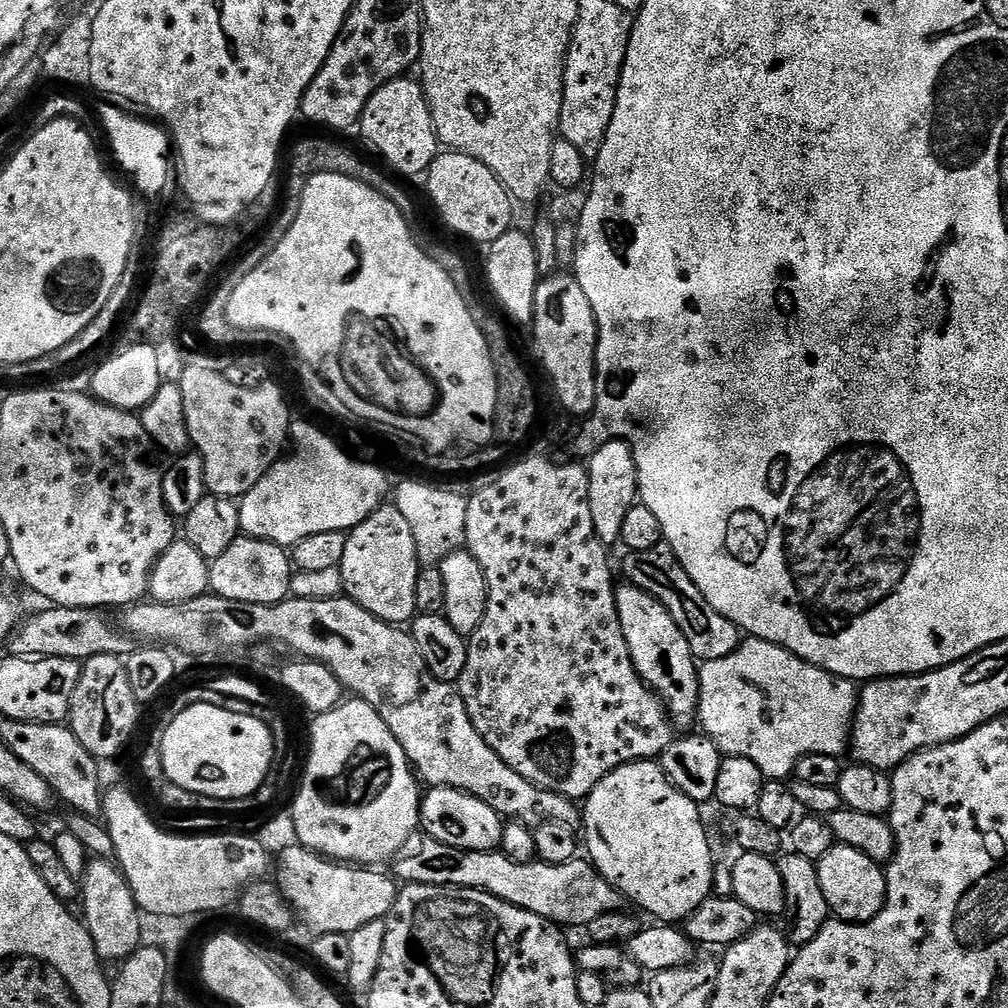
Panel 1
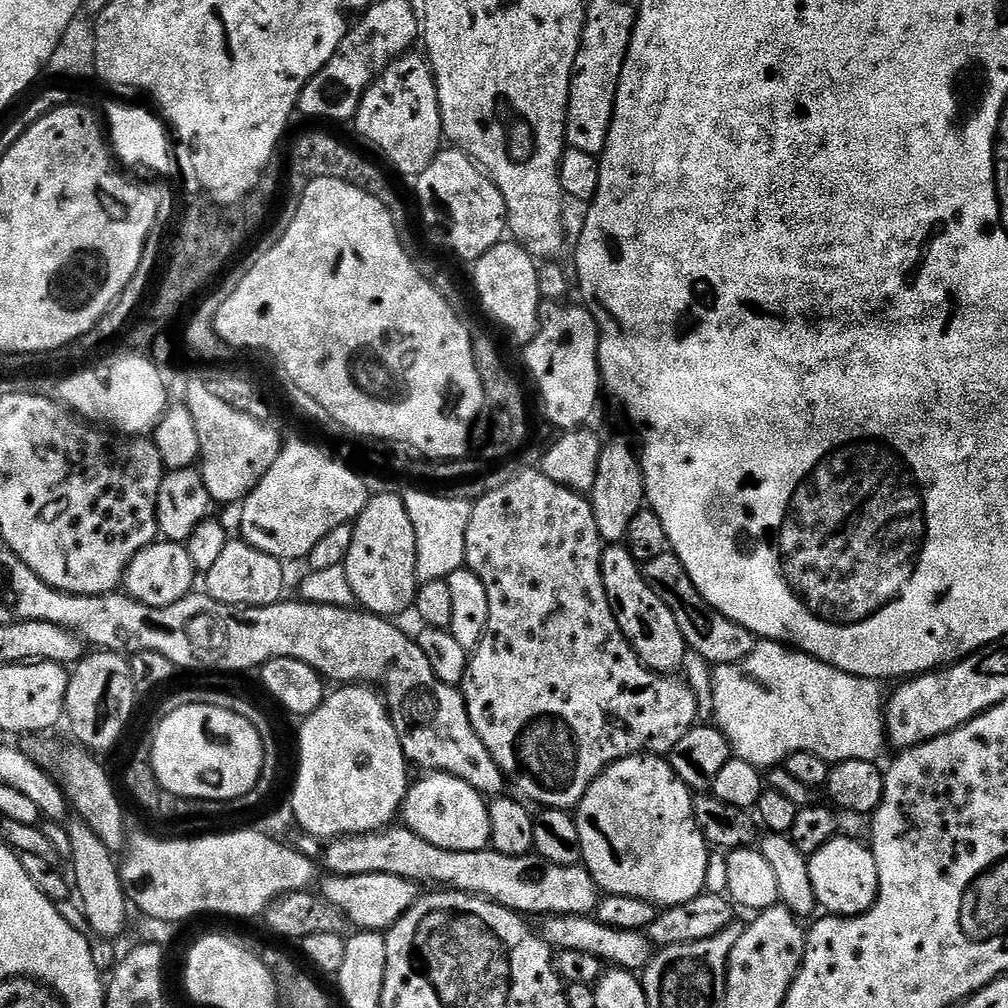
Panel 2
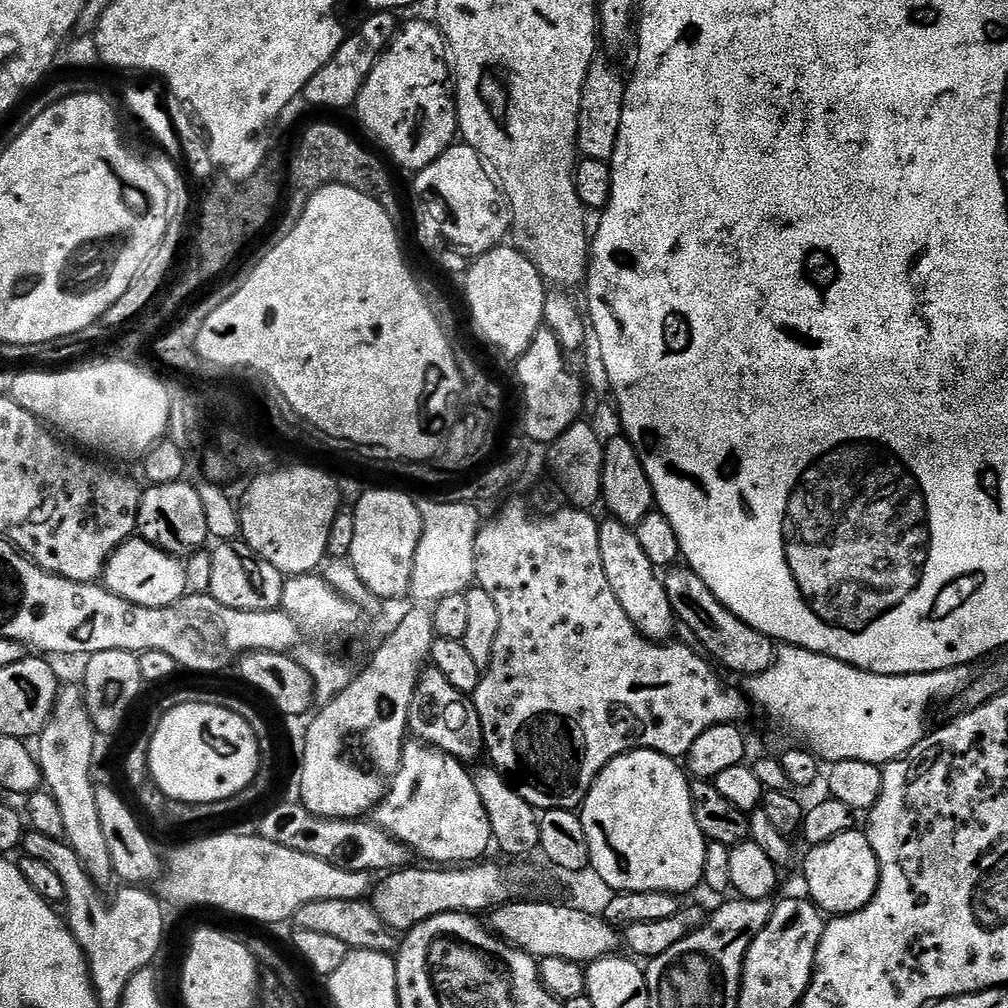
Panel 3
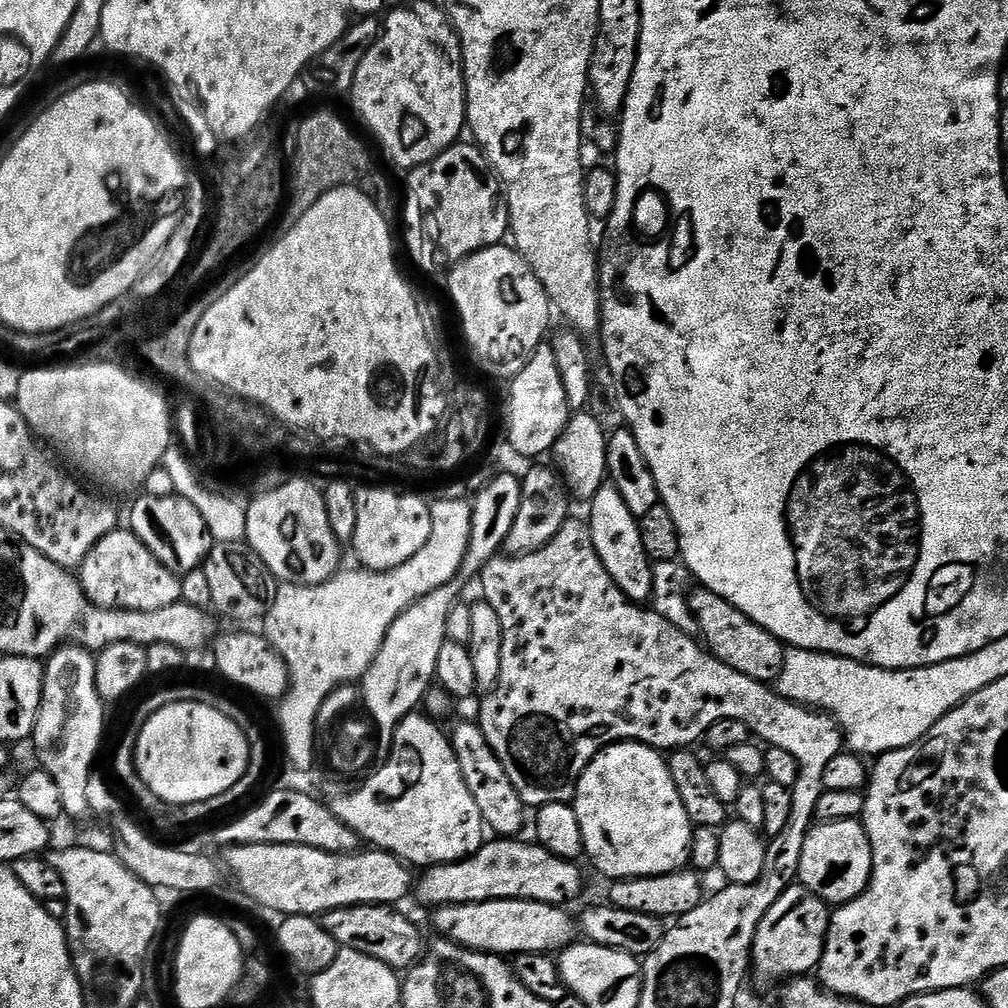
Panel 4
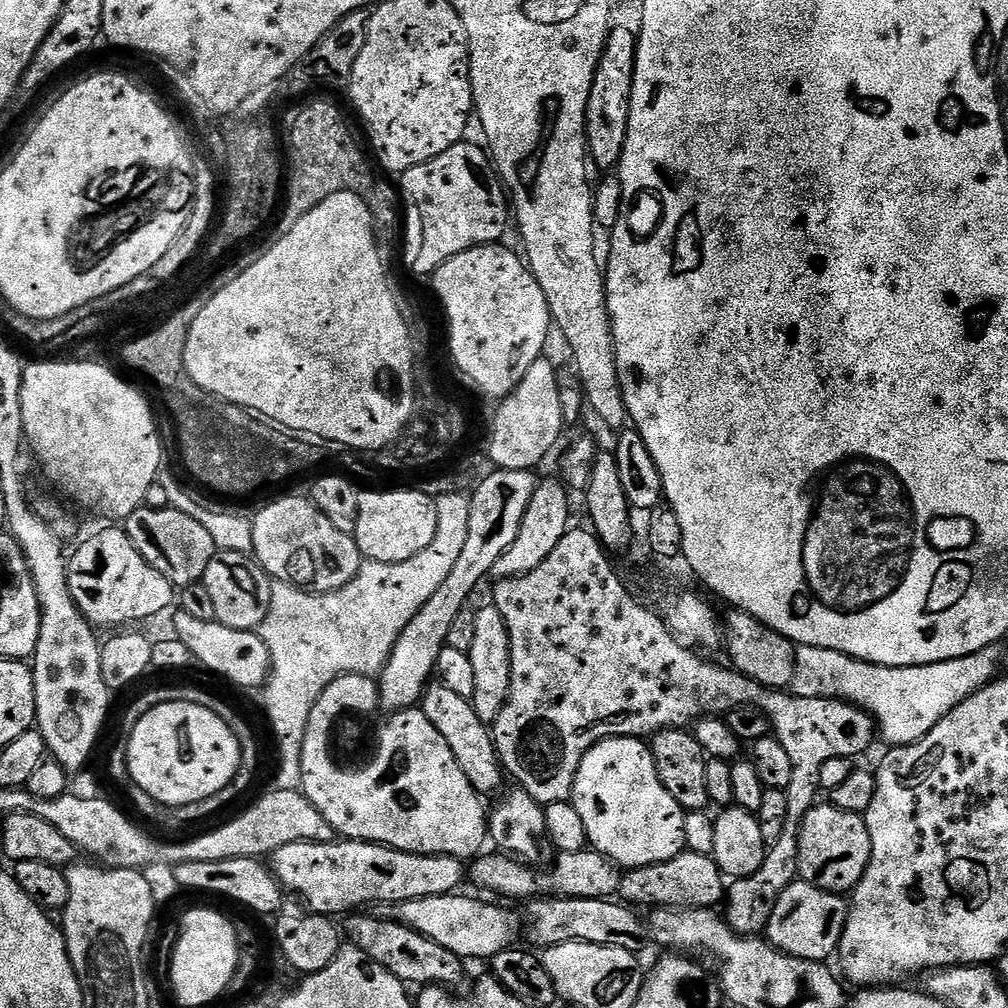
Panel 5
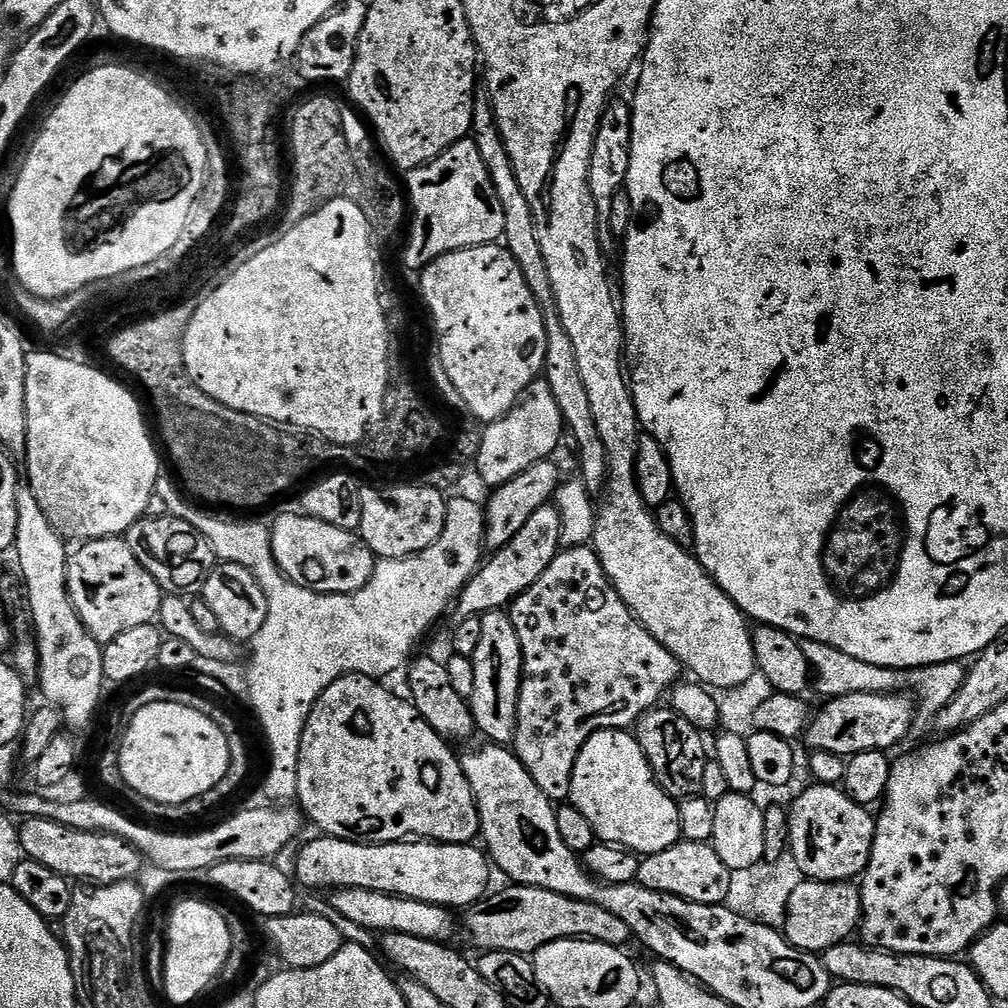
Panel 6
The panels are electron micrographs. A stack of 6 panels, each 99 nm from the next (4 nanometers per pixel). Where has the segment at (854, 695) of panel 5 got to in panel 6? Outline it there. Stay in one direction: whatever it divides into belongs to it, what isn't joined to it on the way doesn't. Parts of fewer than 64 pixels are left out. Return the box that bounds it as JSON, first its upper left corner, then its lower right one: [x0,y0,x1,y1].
[800,640,966,718]

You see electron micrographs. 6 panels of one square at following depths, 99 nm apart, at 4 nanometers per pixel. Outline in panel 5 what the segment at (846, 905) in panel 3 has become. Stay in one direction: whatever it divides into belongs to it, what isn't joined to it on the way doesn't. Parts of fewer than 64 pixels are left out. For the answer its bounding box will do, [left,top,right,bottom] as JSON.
[799,802,872,894]

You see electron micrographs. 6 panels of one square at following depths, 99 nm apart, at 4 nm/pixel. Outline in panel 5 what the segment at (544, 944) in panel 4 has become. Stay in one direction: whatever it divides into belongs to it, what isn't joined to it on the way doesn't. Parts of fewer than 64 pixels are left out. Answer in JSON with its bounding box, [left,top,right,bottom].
[378,896,522,962]

